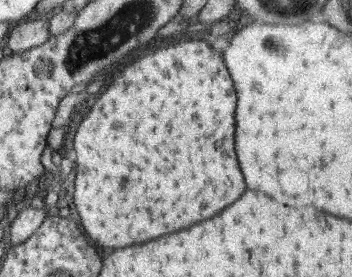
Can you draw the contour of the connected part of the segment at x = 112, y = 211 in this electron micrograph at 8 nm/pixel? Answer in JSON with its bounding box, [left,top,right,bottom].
[72,38,246,248]

